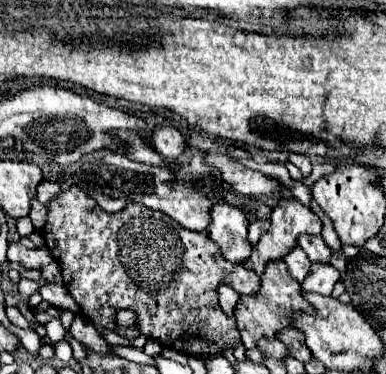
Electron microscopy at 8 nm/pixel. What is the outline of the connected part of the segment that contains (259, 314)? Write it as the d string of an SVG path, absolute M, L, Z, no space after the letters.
M283 260L269 262L261 276L261 288L251 296L241 296L233 308L233 314L237 318L237 330L241 332L241 340L247 350L255 348L261 336L275 336L281 328L291 326L291 314L295 312L313 314L315 310L303 300L301 286L289 276L287 264Z

